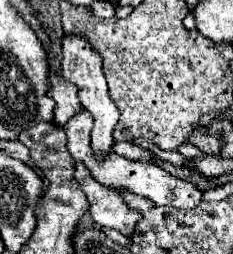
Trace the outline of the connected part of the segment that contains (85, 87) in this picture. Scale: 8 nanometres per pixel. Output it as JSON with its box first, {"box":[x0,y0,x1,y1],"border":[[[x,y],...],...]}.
{"box":[62,34,118,154],"border":[[[70,34],[62,38],[62,74],[66,80],[74,82],[78,86],[78,98],[82,102],[82,106],[92,114],[94,118],[94,128],[92,128],[92,148],[100,154],[104,152],[112,152],[112,130],[118,122],[118,108],[116,104],[112,104],[110,96],[108,96],[108,86],[106,86],[106,78],[102,74],[102,56],[92,48],[92,44],[78,34]]]}

